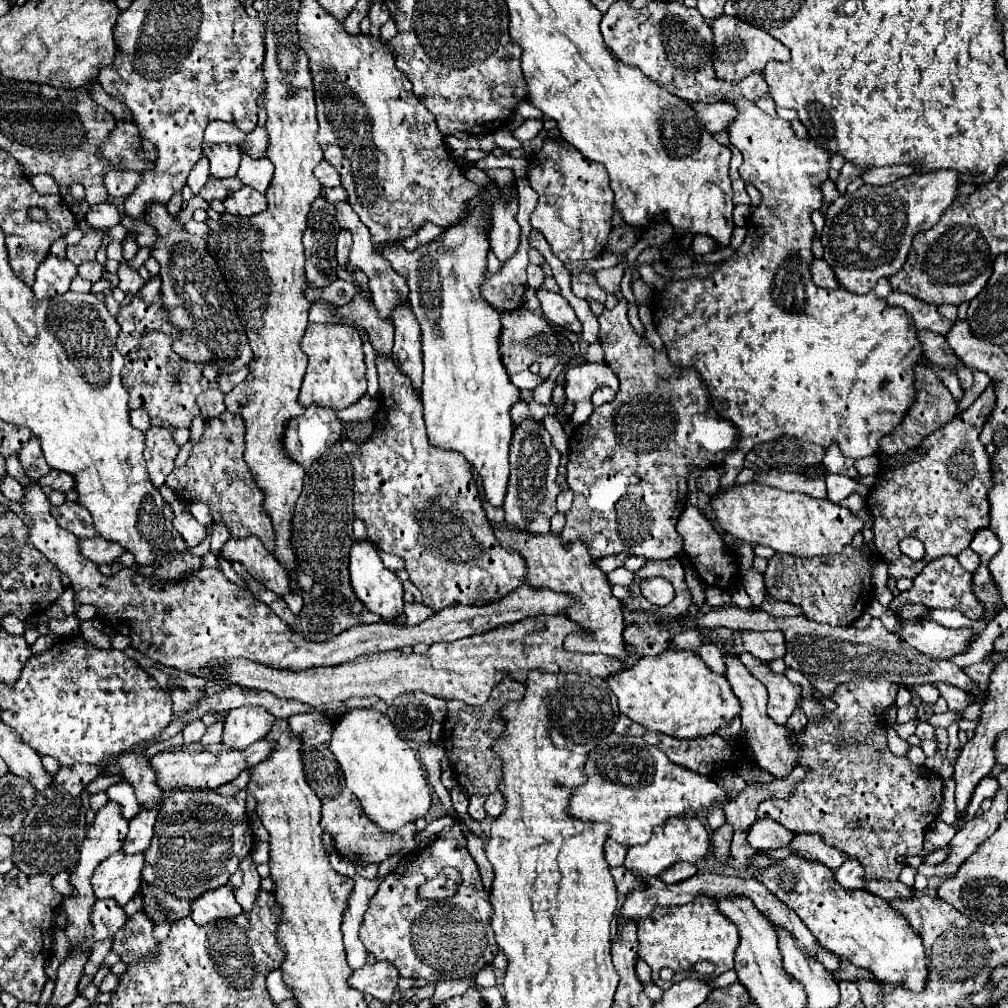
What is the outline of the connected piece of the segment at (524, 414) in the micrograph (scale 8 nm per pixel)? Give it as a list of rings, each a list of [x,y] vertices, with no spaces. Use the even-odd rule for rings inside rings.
[[[518,400],[512,408],[510,408],[510,418],[512,418],[512,422],[514,422],[514,426],[518,426],[522,420],[526,420],[526,418],[532,418],[530,416],[530,410],[528,410],[528,404],[524,402],[524,400]]]

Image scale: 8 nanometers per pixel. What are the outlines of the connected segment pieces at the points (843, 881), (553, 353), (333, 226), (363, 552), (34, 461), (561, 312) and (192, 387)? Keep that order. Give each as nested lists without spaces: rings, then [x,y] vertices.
[[[850,858],[848,862],[844,862],[836,872],[836,882],[844,888],[844,890],[854,890],[854,888],[862,888],[864,886],[864,868],[856,858]]]
[[[522,308],[522,312],[504,312],[502,314],[502,330],[500,330],[500,356],[504,360],[504,368],[508,372],[508,376],[514,376],[520,370],[528,370],[528,366],[532,362],[540,364],[540,372],[538,376],[542,376],[542,380],[548,378],[550,370],[558,364],[558,362],[582,362],[578,358],[578,354],[572,350],[572,342],[560,334],[550,322],[546,322],[542,316],[530,312],[528,308]]]
[[[316,198],[306,218],[308,228],[302,238],[306,254],[304,276],[306,284],[314,288],[326,288],[338,278],[334,248],[340,226],[334,212],[336,210],[332,204],[328,204],[324,198]]]
[[[370,540],[354,542],[350,550],[350,584],[352,584],[352,590],[356,592],[356,598],[360,598],[366,610],[382,616],[384,620],[396,620],[402,614],[402,608],[404,608],[402,582],[396,578],[392,570],[388,570],[382,564],[376,546]]]
[[[32,436],[28,440],[28,444],[20,450],[20,464],[26,470],[26,476],[34,482],[50,472],[50,466],[46,464],[46,460],[40,452],[40,440],[38,438]]]
[[[538,290],[538,300],[542,302],[542,312],[546,316],[546,320],[554,322],[554,324],[562,324],[562,322],[580,322],[572,310],[572,306],[568,304],[568,300],[562,294],[554,294],[548,290]]]
[[[154,276],[150,282],[146,282],[132,298],[128,306],[122,306],[122,310],[116,316],[116,322],[120,326],[118,334],[118,352],[124,356],[126,366],[122,368],[122,384],[130,394],[130,408],[138,408],[140,400],[144,410],[148,412],[150,418],[160,418],[168,422],[172,428],[190,428],[190,422],[194,416],[200,414],[200,408],[196,404],[196,398],[200,392],[208,390],[208,380],[202,376],[202,364],[192,364],[172,350],[172,342],[176,340],[176,328],[168,324],[168,314],[160,306],[160,276]]]

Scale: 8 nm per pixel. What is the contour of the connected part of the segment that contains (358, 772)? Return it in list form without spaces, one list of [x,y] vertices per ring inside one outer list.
[[[372,708],[346,712],[336,722],[328,748],[344,772],[346,786],[356,794],[368,818],[382,830],[398,830],[430,810],[430,786],[422,764],[408,742],[398,738],[394,724],[384,714]]]

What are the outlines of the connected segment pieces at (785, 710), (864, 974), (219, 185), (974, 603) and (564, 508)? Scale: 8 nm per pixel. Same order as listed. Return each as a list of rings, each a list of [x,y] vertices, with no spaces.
[[[750,652],[740,654],[740,660],[744,666],[766,686],[770,700],[768,700],[768,714],[776,724],[786,724],[790,714],[796,708],[796,702],[800,698],[800,686],[792,684],[786,676],[772,674],[762,660],[756,660]]]
[[[844,958],[840,960],[840,964],[842,964],[842,968],[838,972],[834,972],[836,980],[854,980],[854,978],[866,978],[866,980],[870,980],[872,978],[872,974],[868,970],[856,968],[848,960],[844,960]]]
[[[210,178],[206,182],[206,186],[200,190],[200,196],[210,202],[210,200],[224,200],[226,196],[230,196],[232,192],[236,192],[242,186],[242,182],[238,178],[224,178],[224,180],[216,180]]]
[[[940,556],[940,558],[932,560],[930,564],[926,564],[924,570],[914,578],[912,588],[906,590],[906,592],[902,592],[898,598],[892,600],[892,608],[904,606],[906,602],[922,602],[929,609],[932,606],[933,608],[960,610],[968,618],[982,616],[982,612],[984,612],[982,604],[976,600],[976,596],[972,596],[972,574],[966,572],[958,564],[958,560],[954,556]]]
[[[564,486],[562,492],[560,492],[560,496],[558,496],[558,512],[566,514],[570,510],[570,504],[572,504],[572,490]]]

